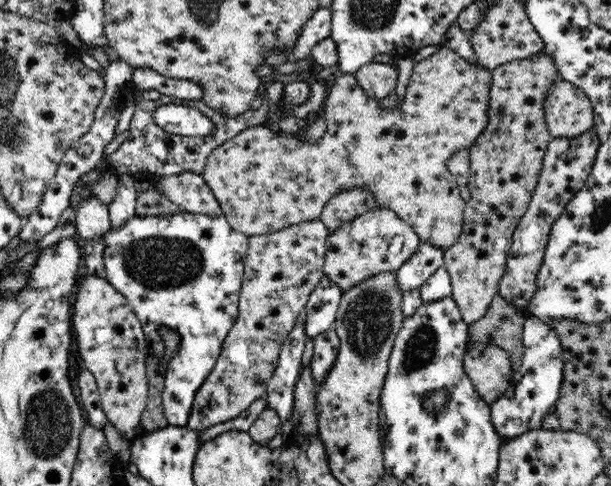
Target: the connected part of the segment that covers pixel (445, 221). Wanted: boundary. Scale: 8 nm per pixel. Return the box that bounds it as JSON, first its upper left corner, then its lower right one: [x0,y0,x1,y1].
[201,46,490,250]

